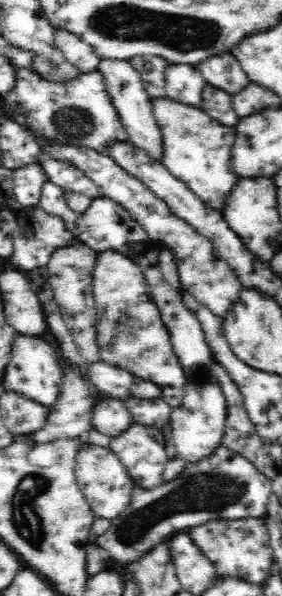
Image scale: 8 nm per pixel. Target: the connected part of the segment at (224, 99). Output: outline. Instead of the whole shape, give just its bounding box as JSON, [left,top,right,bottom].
[201,83,242,127]

